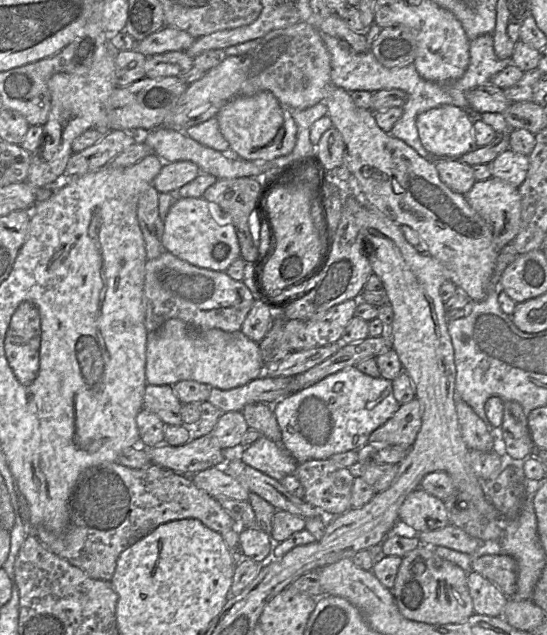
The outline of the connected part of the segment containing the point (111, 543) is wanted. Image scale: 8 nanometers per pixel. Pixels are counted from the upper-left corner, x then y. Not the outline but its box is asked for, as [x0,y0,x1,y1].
[32,462,237,581]

